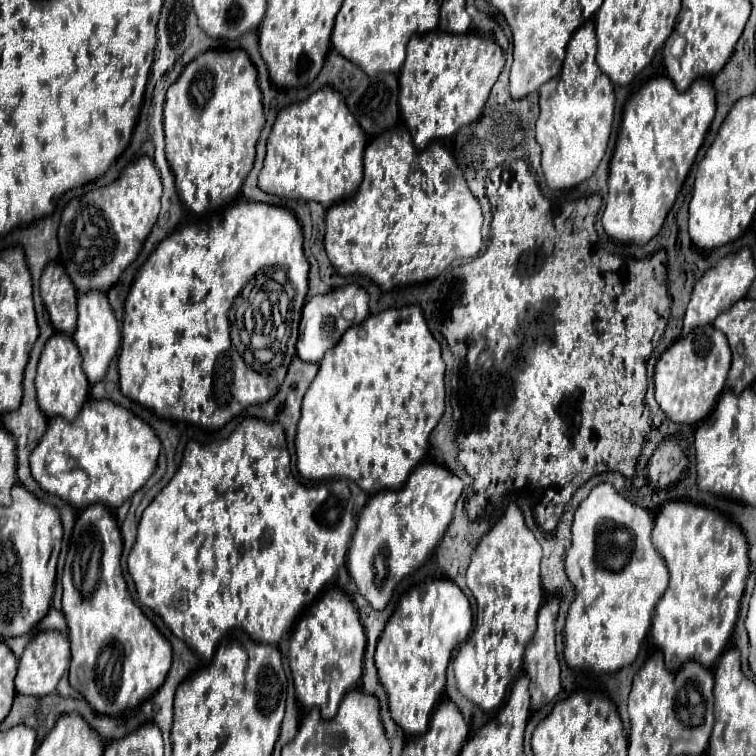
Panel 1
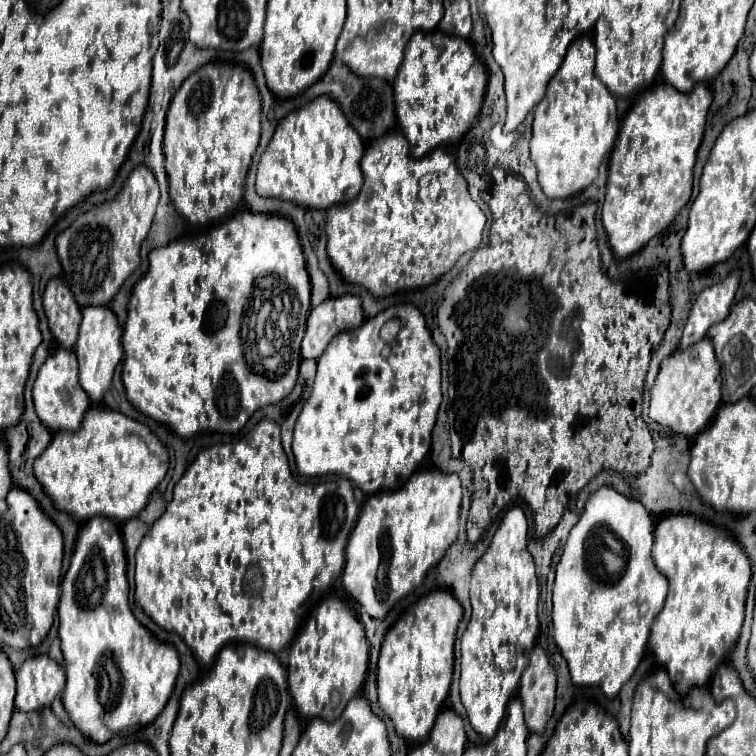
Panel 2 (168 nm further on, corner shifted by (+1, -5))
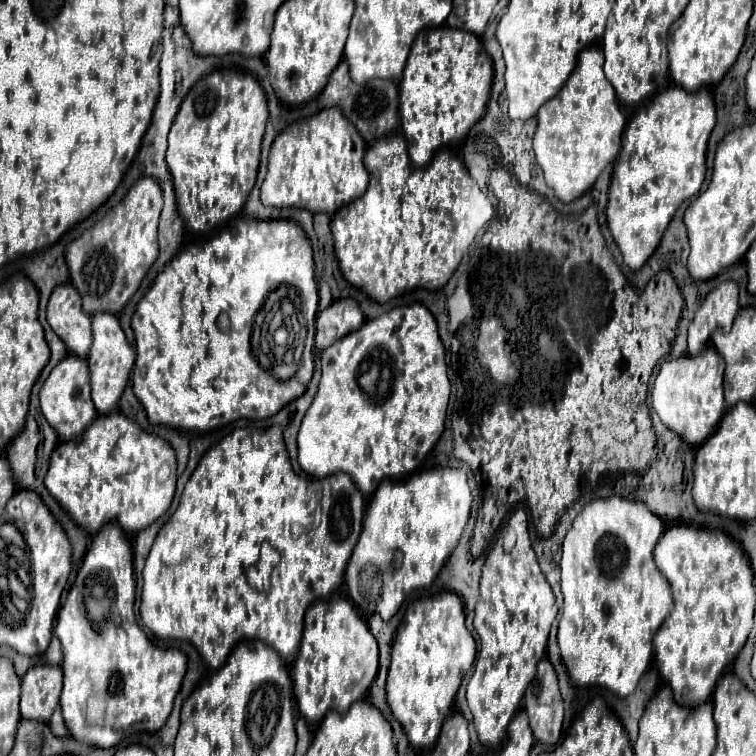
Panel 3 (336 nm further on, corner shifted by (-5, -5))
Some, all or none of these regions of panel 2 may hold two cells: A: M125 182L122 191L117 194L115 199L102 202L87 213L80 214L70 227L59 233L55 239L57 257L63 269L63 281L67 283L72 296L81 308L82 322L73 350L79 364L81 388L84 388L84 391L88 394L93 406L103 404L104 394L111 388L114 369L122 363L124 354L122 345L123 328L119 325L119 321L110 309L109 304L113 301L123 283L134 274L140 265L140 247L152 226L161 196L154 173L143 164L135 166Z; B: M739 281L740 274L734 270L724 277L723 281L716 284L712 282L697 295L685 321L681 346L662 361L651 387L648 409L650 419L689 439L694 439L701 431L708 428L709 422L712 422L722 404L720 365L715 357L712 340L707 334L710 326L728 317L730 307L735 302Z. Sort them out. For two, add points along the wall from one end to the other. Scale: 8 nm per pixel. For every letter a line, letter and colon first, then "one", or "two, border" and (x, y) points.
A: two, border (108, 306), (84, 305), (81, 308)
B: two, border (707, 336), (689, 344), (685, 348), (680, 348)

